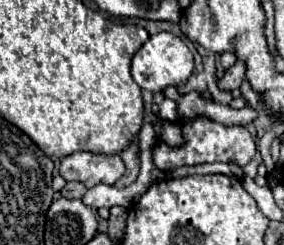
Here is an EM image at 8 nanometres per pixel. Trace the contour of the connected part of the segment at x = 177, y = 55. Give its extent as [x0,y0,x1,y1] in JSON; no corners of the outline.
[131,33,193,93]

